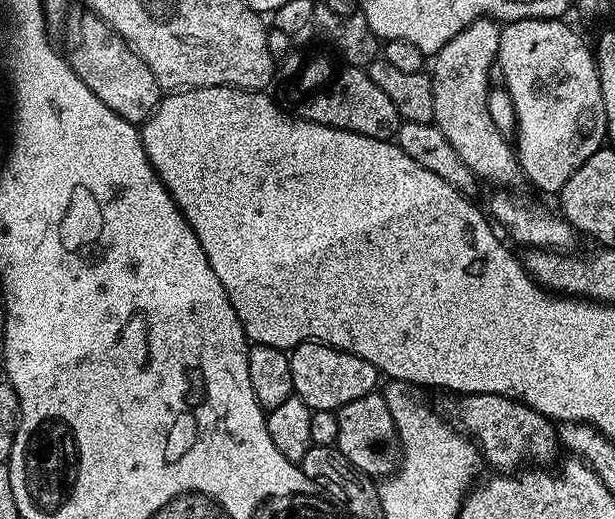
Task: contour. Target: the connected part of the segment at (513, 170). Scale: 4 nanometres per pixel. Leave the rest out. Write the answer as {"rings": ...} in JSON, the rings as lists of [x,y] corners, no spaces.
{"rings":[[[478,18],[472,24],[468,24],[464,32],[456,32],[456,36],[452,36],[452,40],[448,40],[448,44],[444,44],[444,48],[440,48],[440,52],[433,55],[434,70],[431,69],[429,75],[434,101],[434,125],[440,128],[440,132],[444,132],[448,144],[456,148],[460,160],[464,160],[464,164],[472,168],[479,180],[483,183],[495,182],[493,185],[498,188],[510,188],[513,187],[513,182],[520,178],[518,156],[511,139],[502,134],[500,128],[492,124],[492,116],[488,116],[488,96],[492,89],[490,71],[495,69],[498,61],[497,49],[501,32],[502,26],[495,19]]]}

